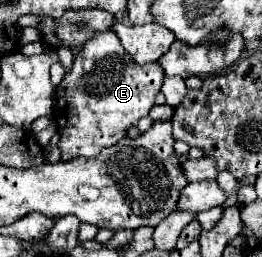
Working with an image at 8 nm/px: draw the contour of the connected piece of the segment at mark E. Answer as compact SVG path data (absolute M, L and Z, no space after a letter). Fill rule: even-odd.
M113 31L95 33L89 41L85 41L81 51L75 53L71 69L57 85L53 117L61 133L61 161L97 157L101 149L123 139L129 127L149 115L155 105L155 97L161 91L163 79L165 73L161 73L159 63L135 63Z

